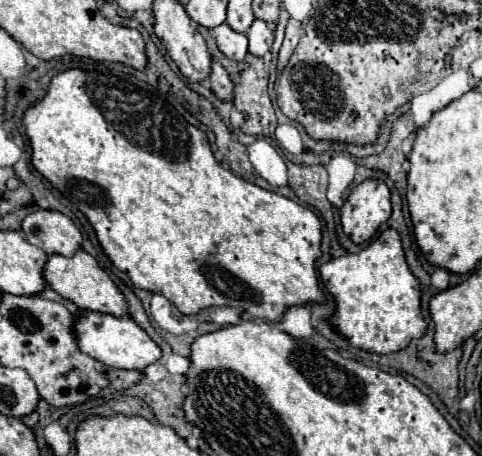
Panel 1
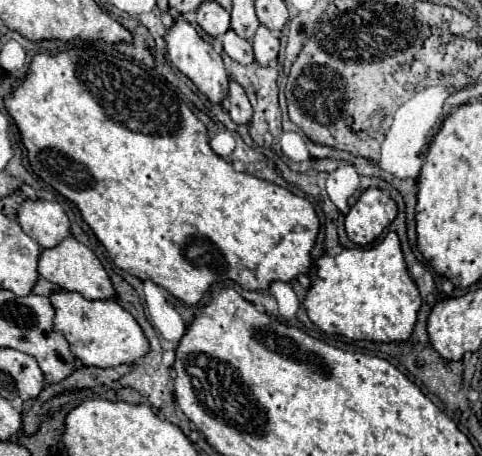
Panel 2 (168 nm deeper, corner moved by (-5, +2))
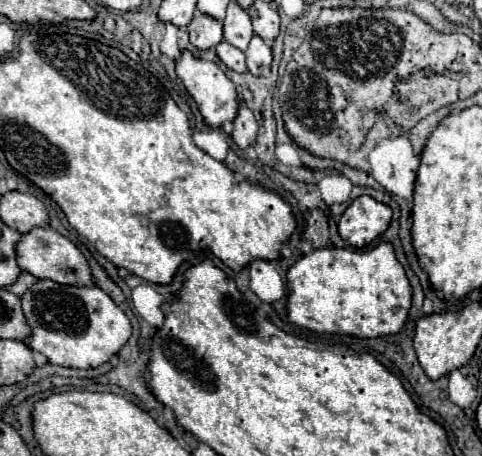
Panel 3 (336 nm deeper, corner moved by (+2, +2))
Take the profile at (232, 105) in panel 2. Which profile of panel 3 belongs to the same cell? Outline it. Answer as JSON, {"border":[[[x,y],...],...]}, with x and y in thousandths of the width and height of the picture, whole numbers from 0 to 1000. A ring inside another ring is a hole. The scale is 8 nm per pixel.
{"border":[[[506,226],[494,230],[494,252],[481,265],[481,279],[485,279],[481,283],[481,305],[498,327],[510,327],[515,318],[527,314],[531,287],[535,287],[535,270],[527,261],[527,248]]]}

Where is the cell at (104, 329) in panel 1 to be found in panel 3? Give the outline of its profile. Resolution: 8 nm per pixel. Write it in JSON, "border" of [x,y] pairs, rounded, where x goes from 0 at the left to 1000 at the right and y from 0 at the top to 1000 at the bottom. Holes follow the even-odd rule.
{"border":[[[91,612],[46,647],[46,673],[54,704],[66,717],[66,739],[58,743],[62,765],[91,774],[112,800],[154,809],[216,800],[274,735],[274,717],[257,682],[199,625],[145,629]]]}

